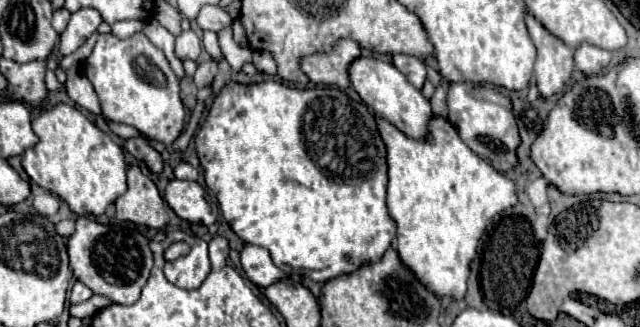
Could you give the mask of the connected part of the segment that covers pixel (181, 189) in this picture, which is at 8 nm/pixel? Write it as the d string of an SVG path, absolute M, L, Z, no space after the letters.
M170 180L164 192L168 206L191 224L210 226L217 220L218 208L208 203L206 192L198 182Z

